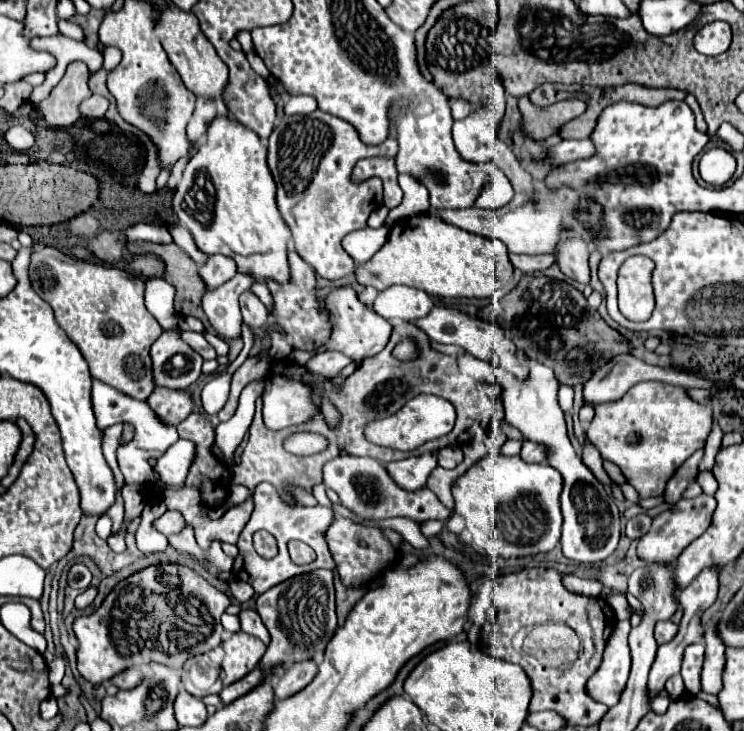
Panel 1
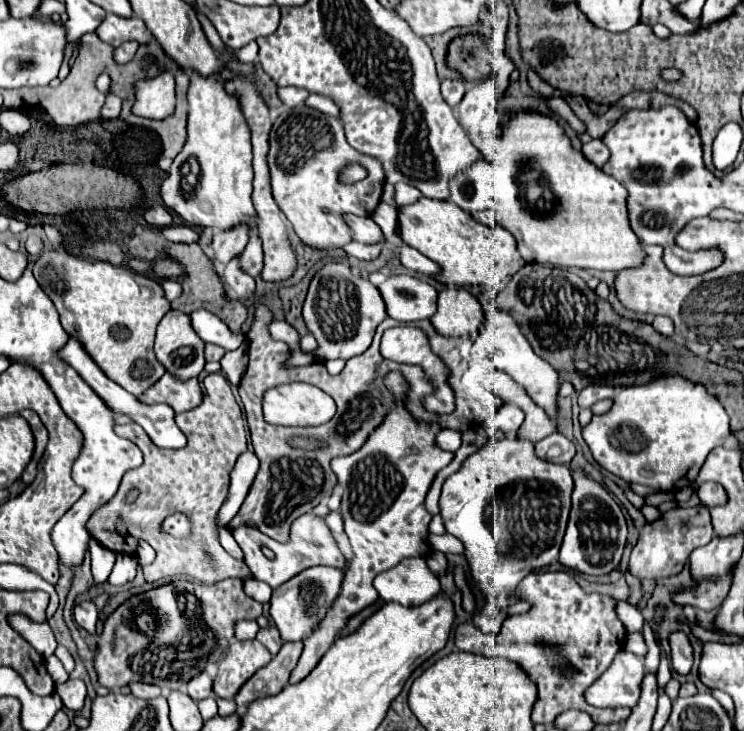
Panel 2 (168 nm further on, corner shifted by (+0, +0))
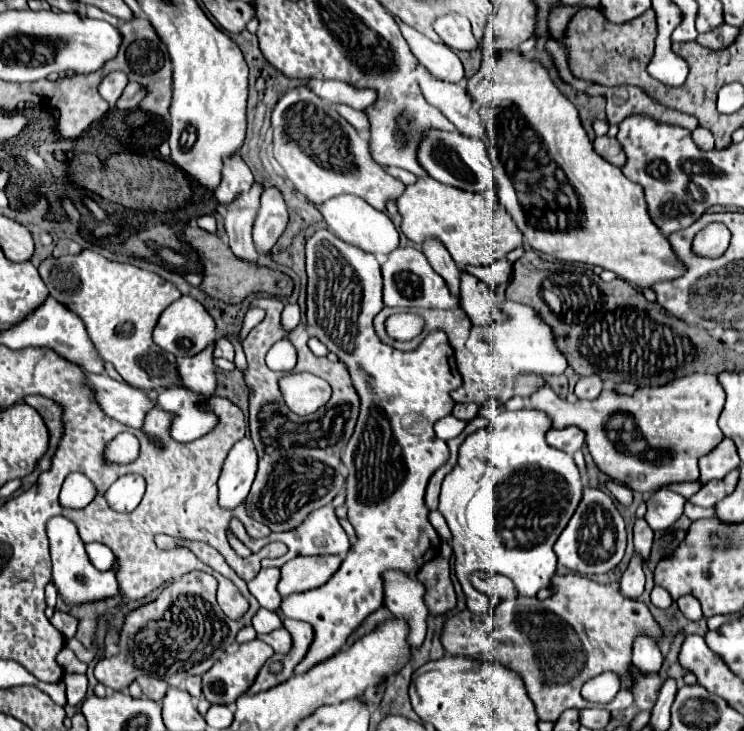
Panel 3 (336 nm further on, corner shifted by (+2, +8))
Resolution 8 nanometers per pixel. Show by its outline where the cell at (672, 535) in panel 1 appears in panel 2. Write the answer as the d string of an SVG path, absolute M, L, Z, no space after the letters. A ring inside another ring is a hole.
M704 505L692 509L672 509L662 513L662 517L654 523L642 527L638 543L632 549L628 571L636 579L660 579L680 573L684 563L688 561L690 553L696 547L706 545L712 539L712 523L710 513Z

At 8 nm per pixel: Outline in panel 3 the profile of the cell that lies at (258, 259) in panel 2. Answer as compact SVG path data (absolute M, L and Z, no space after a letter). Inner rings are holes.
M270 187L260 197L260 211L252 229L254 245L262 253L270 253L276 239L282 235L288 223L288 209L278 189Z

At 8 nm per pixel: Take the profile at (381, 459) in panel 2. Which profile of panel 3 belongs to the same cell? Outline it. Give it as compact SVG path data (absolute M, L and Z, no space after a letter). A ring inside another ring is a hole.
M316 231L306 241L306 319L314 329L314 335L338 355L342 363L348 365L352 383L360 395L360 417L352 439L348 441L342 463L348 469L346 477L346 509L348 521L352 523L358 541L350 547L342 567L332 575L328 583L318 589L290 595L282 601L282 613L290 619L300 619L312 623L316 639L308 649L308 655L296 665L296 673L306 673L316 663L332 657L342 649L346 637L364 621L366 615L382 605L382 575L388 569L402 569L406 573L416 573L426 559L440 555L442 539L428 521L428 507L424 505L424 489L432 473L448 461L448 445L434 433L434 423L452 413L454 401L450 392L462 384L462 377L454 363L454 351L448 343L444 331L430 333L422 345L412 353L396 351L384 343L374 333L372 319L382 311L382 275L380 263L372 253L366 253L354 245L336 239L330 231ZM404 415L422 415L420 429L406 429L402 425Z

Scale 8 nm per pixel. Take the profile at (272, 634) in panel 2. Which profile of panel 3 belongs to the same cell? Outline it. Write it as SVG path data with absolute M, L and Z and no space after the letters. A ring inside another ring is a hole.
M284 627L274 629L272 633L266 633L266 635L258 635L258 639L268 643L276 653L286 653L286 651L290 651L290 645L292 645L290 633Z

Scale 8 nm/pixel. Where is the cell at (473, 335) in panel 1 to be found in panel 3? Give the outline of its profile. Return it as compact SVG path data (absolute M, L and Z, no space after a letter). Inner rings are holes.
M438 241L424 243L422 247L424 247L424 255L426 255L428 263L432 265L432 269L438 275L442 275L442 279L448 283L448 289L452 291L452 295L460 297L460 269L456 267L456 263L448 255L448 251Z

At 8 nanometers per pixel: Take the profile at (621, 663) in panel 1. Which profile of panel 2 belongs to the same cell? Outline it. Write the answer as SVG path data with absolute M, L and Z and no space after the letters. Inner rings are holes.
M620 651L618 659L586 689L584 697L594 707L634 707L640 699L644 675L644 661Z

